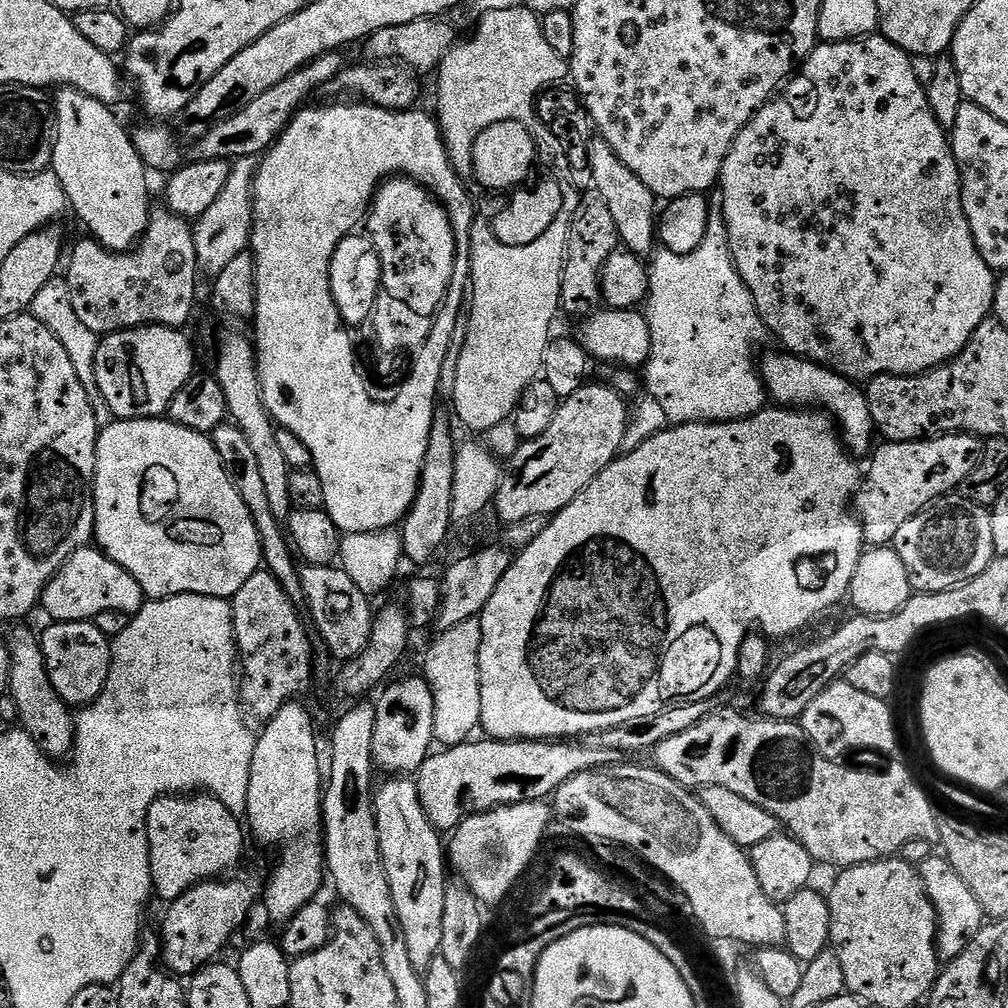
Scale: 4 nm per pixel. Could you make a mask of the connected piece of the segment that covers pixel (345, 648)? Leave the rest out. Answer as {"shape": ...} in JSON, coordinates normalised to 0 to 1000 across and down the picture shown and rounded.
{"shape":[[[336,562],[298,563],[298,576],[302,586],[304,605],[310,609],[310,615],[321,634],[321,639],[337,654],[337,657],[351,655],[367,637],[367,625],[371,610],[370,600],[365,600],[366,588],[361,587],[341,568]]]}

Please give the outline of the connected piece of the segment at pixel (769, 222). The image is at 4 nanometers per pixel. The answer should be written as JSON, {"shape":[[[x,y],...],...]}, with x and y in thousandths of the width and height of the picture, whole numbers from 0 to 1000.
{"shape":[[[866,34],[858,36],[855,40],[826,40],[811,43],[810,47],[797,61],[797,63],[799,77],[813,90],[813,100],[810,103],[810,112],[807,115],[789,115],[786,112],[785,105],[780,100],[774,99],[775,97],[767,98],[765,101],[757,103],[746,114],[746,120],[728,137],[728,141],[718,158],[712,180],[712,191],[714,190],[712,206],[718,212],[720,228],[722,229],[722,247],[726,249],[728,264],[732,268],[736,280],[748,296],[748,304],[752,308],[759,326],[765,332],[767,329],[778,340],[775,342],[788,353],[807,357],[809,361],[814,361],[816,365],[822,365],[824,369],[830,369],[833,373],[840,373],[846,379],[860,379],[866,373],[912,373],[913,370],[921,369],[924,365],[932,365],[934,361],[943,359],[960,342],[966,327],[970,327],[970,323],[974,323],[974,319],[985,313],[988,304],[988,279],[990,277],[989,271],[985,270],[982,264],[978,264],[978,260],[966,240],[966,232],[962,232],[962,220],[958,220],[958,212],[954,208],[952,170],[950,169],[950,161],[944,152],[941,132],[931,121],[931,117],[927,117],[927,109],[923,109],[918,84],[913,83],[911,77],[907,74],[905,57],[891,46],[887,46],[887,42],[883,42],[877,36]]]}

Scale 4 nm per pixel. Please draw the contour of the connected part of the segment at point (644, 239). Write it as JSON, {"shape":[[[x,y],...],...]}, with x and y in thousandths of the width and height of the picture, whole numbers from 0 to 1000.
{"shape":[[[591,137],[583,144],[584,169],[588,173],[587,187],[590,193],[605,204],[605,212],[609,215],[609,224],[615,233],[615,241],[630,254],[643,256],[648,253],[653,242],[653,196],[640,185],[637,177],[624,169],[617,157],[605,149],[600,139]]]}

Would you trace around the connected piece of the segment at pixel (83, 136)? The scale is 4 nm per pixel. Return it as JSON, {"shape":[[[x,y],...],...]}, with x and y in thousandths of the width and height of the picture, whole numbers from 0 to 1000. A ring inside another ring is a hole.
{"shape":[[[61,87],[55,94],[56,144],[52,150],[51,170],[58,173],[58,181],[62,181],[70,209],[75,209],[76,216],[87,225],[86,233],[110,250],[130,250],[147,226],[148,168],[143,166],[128,128],[119,124],[118,117],[111,112],[114,110],[108,104],[81,93],[75,87]]]}

